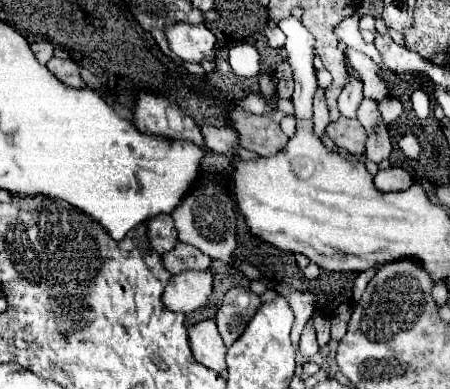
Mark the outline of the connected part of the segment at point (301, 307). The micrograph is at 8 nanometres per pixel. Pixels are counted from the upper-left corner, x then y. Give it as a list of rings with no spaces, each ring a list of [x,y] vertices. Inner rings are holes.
[[[277,284],[275,290],[289,300],[291,310],[295,312],[295,322],[293,322],[293,330],[291,330],[291,342],[293,342],[293,346],[297,348],[297,346],[299,346],[299,336],[301,336],[305,324],[307,324],[309,318],[315,314],[315,306],[313,306],[313,304],[315,304],[315,296],[313,296],[313,294],[295,292],[295,290],[291,290],[287,284]]]

